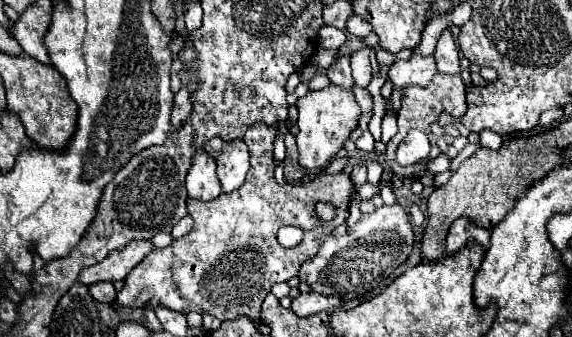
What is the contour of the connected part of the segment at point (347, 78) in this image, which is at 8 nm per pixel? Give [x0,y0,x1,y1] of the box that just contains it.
[326,57,354,89]

